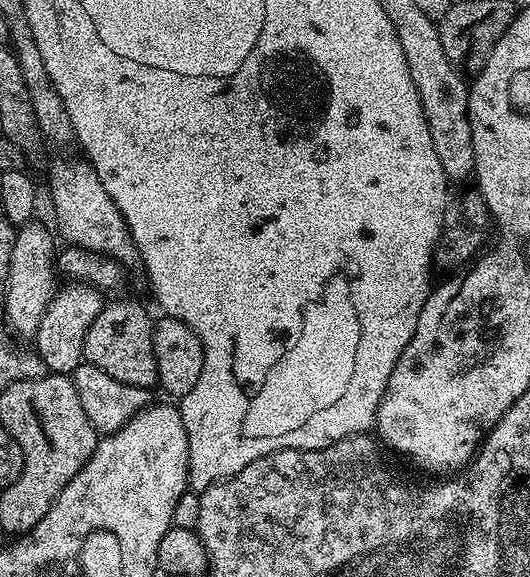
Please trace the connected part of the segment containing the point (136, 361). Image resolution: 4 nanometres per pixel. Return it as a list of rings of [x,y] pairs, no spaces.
[[[113,300],[102,307],[101,312],[95,318],[95,322],[91,322],[91,326],[87,330],[87,338],[83,338],[83,360],[84,363],[91,366],[99,366],[99,370],[103,370],[103,374],[111,374],[111,378],[115,378],[115,382],[123,382],[127,386],[135,386],[136,388],[152,389],[157,384],[157,367],[155,366],[155,348],[153,346],[153,325],[154,317],[149,317],[149,312],[137,300]]]

